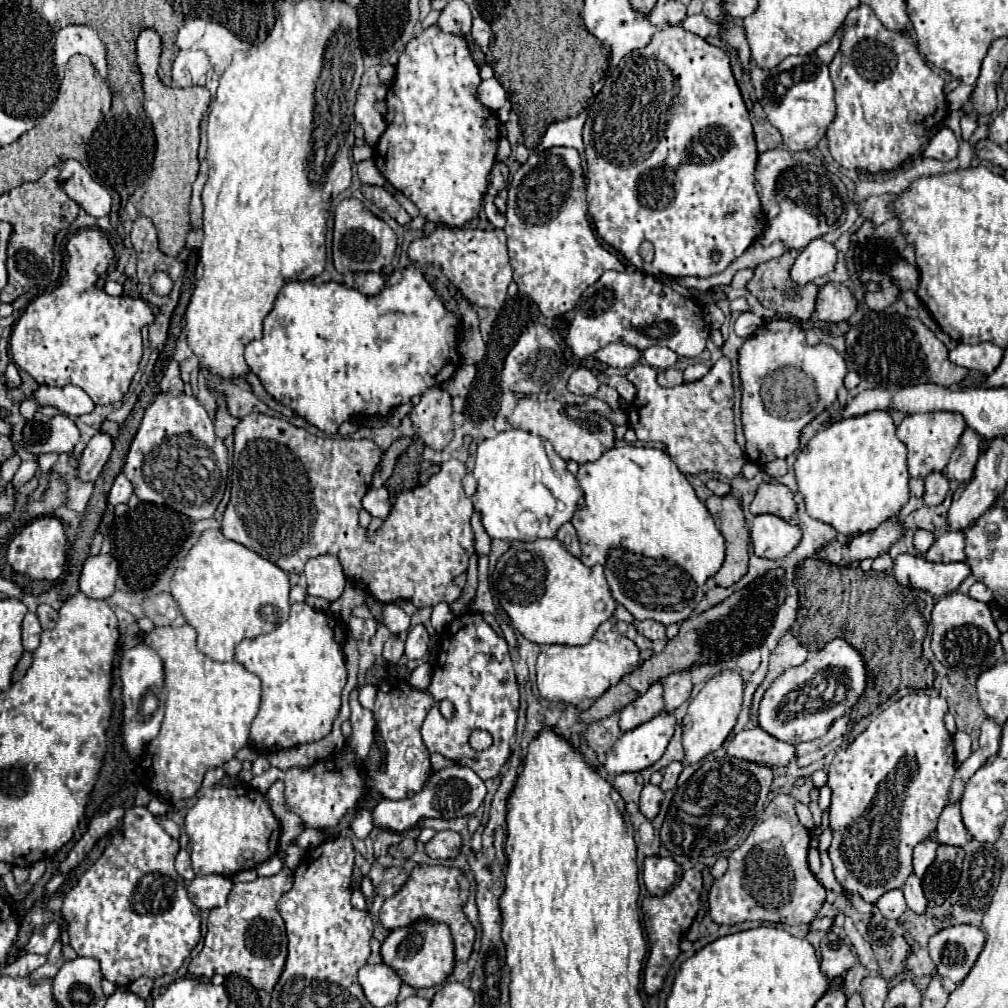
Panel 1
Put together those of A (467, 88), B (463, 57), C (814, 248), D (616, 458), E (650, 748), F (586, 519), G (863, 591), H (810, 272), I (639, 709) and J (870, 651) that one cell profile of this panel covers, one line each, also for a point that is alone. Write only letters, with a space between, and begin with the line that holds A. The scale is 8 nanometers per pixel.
A B
C H
D F
E
G J
I

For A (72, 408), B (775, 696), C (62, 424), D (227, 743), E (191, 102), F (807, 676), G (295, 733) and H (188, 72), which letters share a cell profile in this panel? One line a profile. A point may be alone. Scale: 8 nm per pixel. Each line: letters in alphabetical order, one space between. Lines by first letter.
A
B F
C
D
E
G
H

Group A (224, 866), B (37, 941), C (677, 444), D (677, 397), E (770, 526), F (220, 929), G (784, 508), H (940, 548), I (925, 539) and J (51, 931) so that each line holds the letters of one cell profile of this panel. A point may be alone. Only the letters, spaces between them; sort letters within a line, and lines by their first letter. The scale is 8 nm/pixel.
A
B J
C D
E
F
G
H
I

